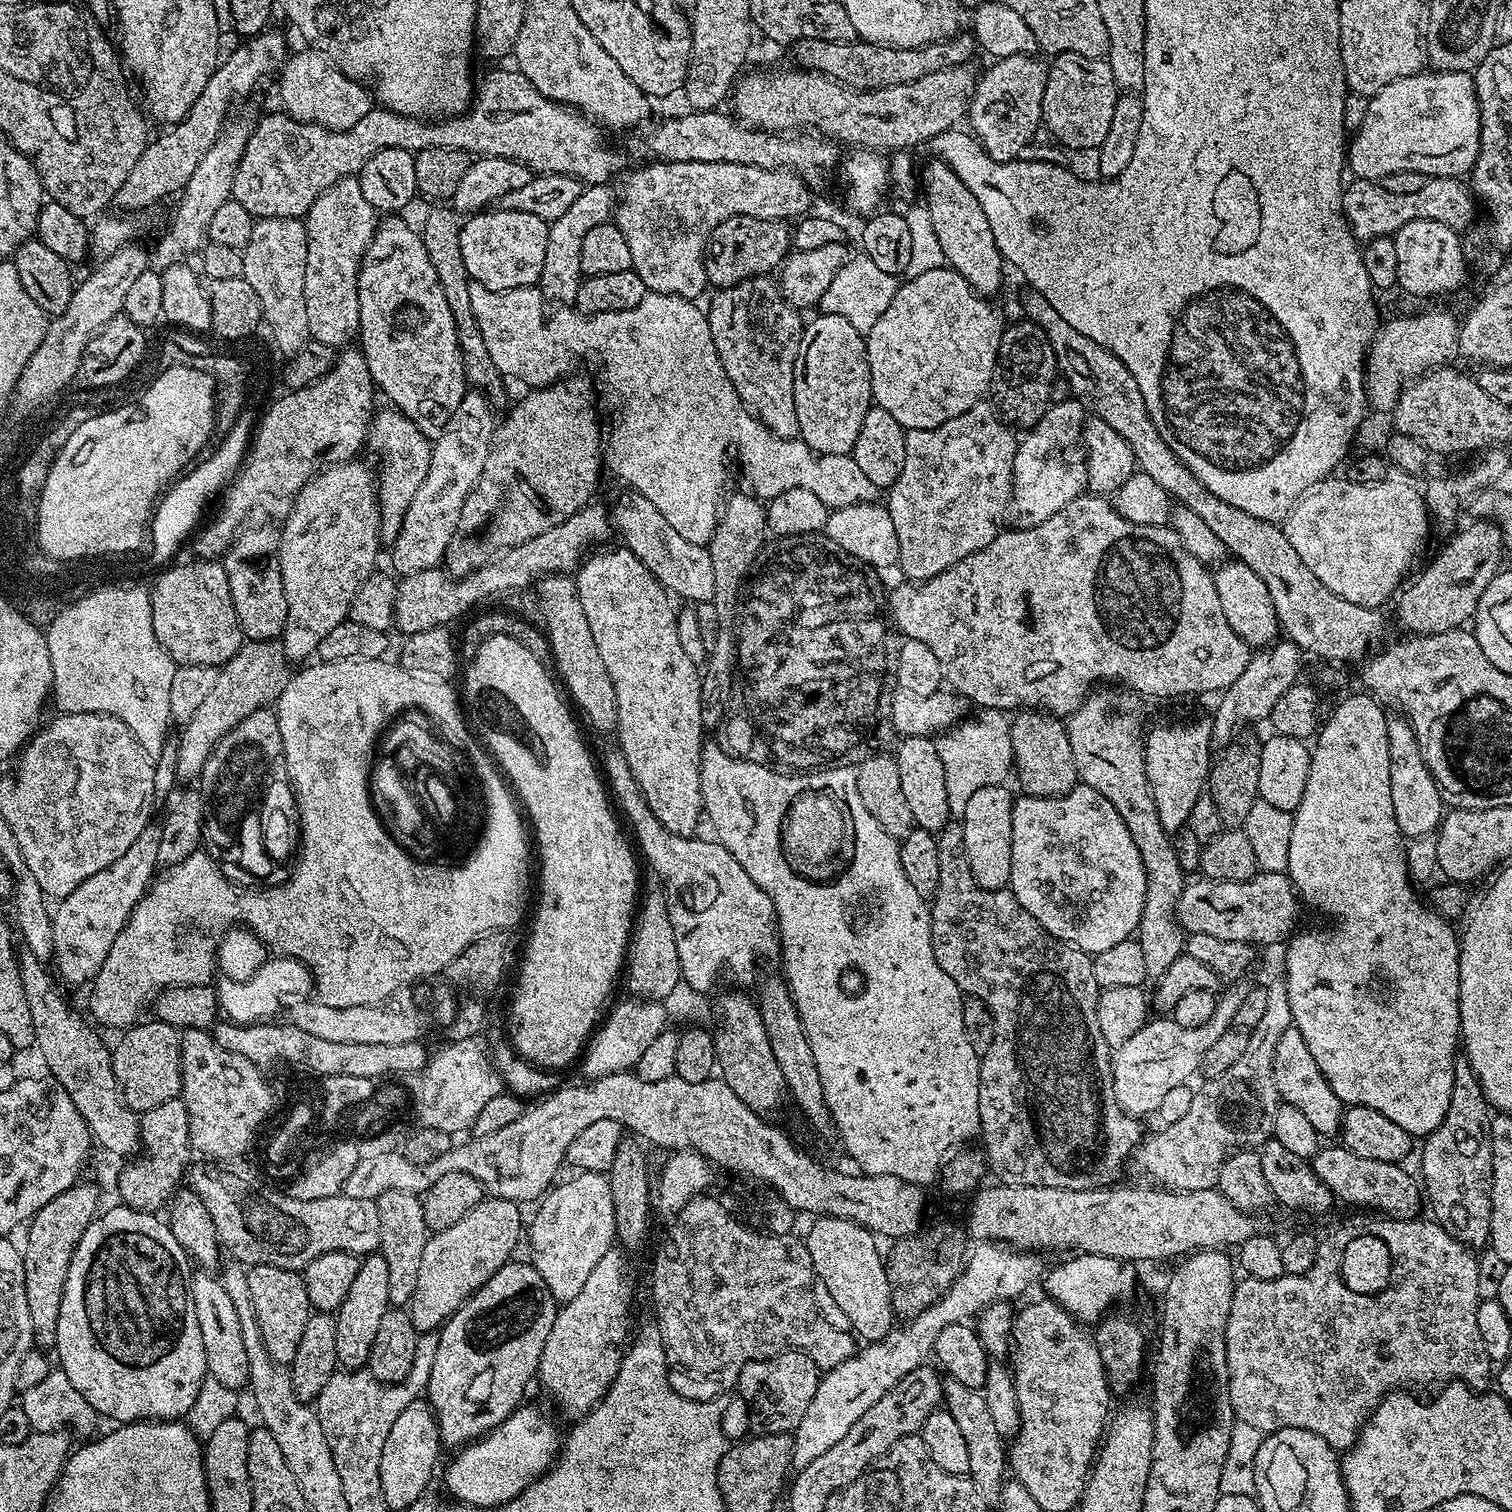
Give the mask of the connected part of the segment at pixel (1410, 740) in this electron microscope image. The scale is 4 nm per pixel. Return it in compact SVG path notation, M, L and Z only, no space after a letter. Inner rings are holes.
M1393 715L1388 722L1388 745L1390 746L1390 798L1394 801L1394 819L1398 821L1398 830L1406 838L1427 836L1439 829L1440 821L1446 815L1446 803L1441 796L1441 789L1430 774L1426 762L1422 758L1422 750L1418 746L1418 738L1414 734L1412 724L1403 715Z

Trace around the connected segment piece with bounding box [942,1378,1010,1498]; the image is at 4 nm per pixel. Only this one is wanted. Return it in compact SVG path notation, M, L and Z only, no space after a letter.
M951 1378L943 1381L944 1398L943 1407L958 1422L962 1429L966 1447L970 1453L970 1470L968 1476L980 1487L980 1491L989 1498L999 1497L1005 1484L1006 1475L1010 1468L1010 1456L1006 1451L1006 1440L998 1434L998 1426L994 1426L994 1417L990 1415L990 1406L986 1402L983 1391L979 1388L971 1388L963 1382Z

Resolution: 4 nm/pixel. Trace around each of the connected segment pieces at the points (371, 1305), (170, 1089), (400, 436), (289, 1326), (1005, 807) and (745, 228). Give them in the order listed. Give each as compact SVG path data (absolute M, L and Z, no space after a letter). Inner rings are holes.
M378 1254L365 1256L358 1266L358 1275L354 1277L346 1302L335 1312L336 1333L334 1339L338 1346L337 1365L344 1370L360 1370L367 1365L370 1358L370 1346L374 1346L374 1337L378 1334L378 1325L382 1314L390 1307L390 1274L386 1267L386 1258Z
M155 1018L137 1022L123 1033L116 1048L111 1049L114 1078L120 1083L120 1097L137 1114L154 1110L162 1102L170 1102L180 1095L182 1086L182 1054L180 1032L174 1026Z
M377 411L373 415L372 423L368 425L366 448L380 455L376 489L376 498L380 502L380 539L391 542L402 530L402 520L406 518L406 510L410 510L414 494L418 494L418 486L426 482L432 444L429 437L424 436L422 430L418 430L418 426L414 426L414 422L406 419L401 412L387 411Z
M254 1264L248 1268L248 1281L250 1302L254 1304L254 1318L258 1318L258 1330L262 1330L266 1354L270 1354L274 1362L291 1365L298 1342L302 1339L302 1326L306 1326L310 1315L303 1275L278 1266Z
M1004 784L985 786L976 791L966 802L966 810L962 817L964 825L964 849L966 858L970 862L972 877L976 879L979 888L1008 888L1010 878L1010 846L1014 838L1014 818L1012 817L1012 806L1014 796L1007 792Z
M735 216L719 224L708 236L704 247L704 269L713 289L729 288L755 276L775 273L793 247L793 233L783 220L763 220L761 216Z

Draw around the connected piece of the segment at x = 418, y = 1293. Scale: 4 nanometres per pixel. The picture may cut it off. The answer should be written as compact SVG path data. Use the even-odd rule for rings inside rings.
M485 1198L474 1210L462 1214L454 1226L431 1233L418 1266L418 1286L406 1311L417 1333L435 1332L471 1298L503 1264L513 1259L512 1251L522 1240L521 1205L515 1200Z

